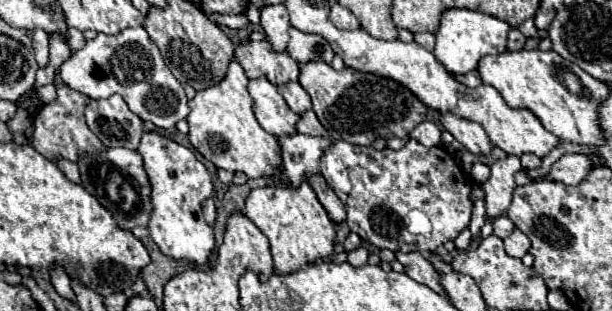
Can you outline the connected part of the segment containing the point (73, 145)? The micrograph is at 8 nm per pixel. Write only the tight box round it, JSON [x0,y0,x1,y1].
[32,86,104,162]

